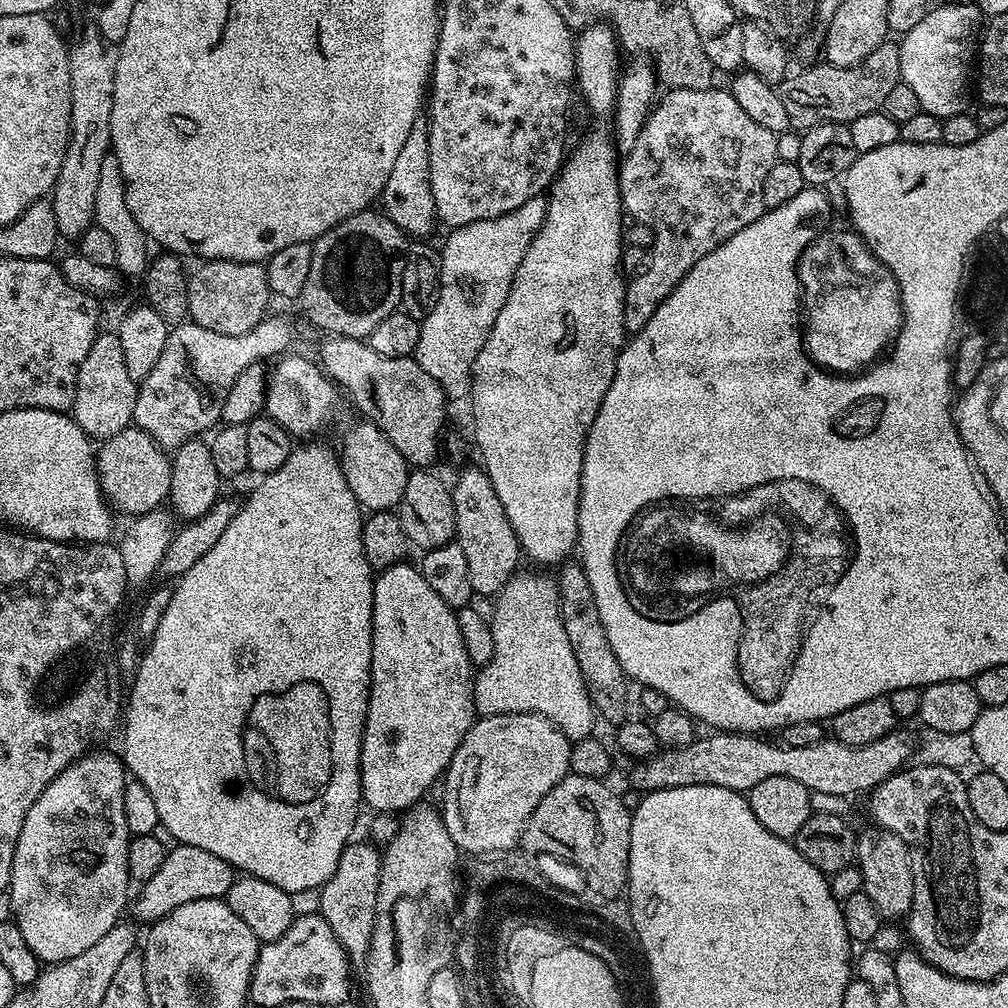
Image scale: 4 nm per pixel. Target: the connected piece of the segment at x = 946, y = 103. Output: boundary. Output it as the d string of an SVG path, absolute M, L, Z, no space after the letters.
M944 2L941 8L929 7L926 18L922 18L922 22L918 22L918 26L914 26L914 30L910 30L899 41L900 78L902 83L910 86L910 90L914 90L921 112L929 112L945 120L954 114L969 111L968 103L974 100L974 61L978 56L978 33L981 28L982 17L975 3L954 6L951 2Z

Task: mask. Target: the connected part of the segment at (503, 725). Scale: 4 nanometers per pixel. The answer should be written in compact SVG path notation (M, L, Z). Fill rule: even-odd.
M516 713L514 715L494 715L479 717L473 721L468 728L462 742L459 743L458 750L455 751L454 758L448 764L448 769L444 773L442 785L444 784L444 800L440 805L440 813L444 825L450 828L450 836L454 836L454 842L460 842L462 846L470 850L496 850L496 848L506 848L510 844L519 844L523 837L525 823L529 820L530 814L542 800L558 784L558 782L569 773L569 750L571 741L564 736L553 724L542 716L532 713Z

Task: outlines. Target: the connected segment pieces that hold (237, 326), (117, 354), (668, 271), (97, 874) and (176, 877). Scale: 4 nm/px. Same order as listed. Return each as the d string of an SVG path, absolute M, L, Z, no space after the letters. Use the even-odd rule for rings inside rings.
M209 260L199 265L200 269L196 273L187 277L188 282L188 296L189 296L189 310L187 319L198 326L206 326L206 330L214 330L214 334L230 334L237 336L238 334L246 334L250 330L254 330L254 326L258 326L258 322L264 319L266 313L269 311L268 300L270 301L270 293L268 290L268 269L260 262L238 262L237 260Z
M101 331L91 344L82 366L77 368L72 417L89 439L96 442L109 440L132 424L137 387L137 380L130 378L126 370L126 358L122 355L119 335L115 331Z
M713 86L711 88L703 88L702 90L673 88L665 91L665 93L665 96L663 93L655 101L654 107L649 111L648 117L644 120L642 130L635 133L632 140L632 148L623 157L622 163L618 168L620 174L620 200L624 203L625 213L631 219L633 216L638 223L645 224L652 231L652 257L648 260L648 269L641 276L634 277L633 280L631 277L627 281L624 290L624 327L629 333L642 330L642 326L646 326L650 314L654 314L654 310L658 310L658 306L662 306L662 302L672 293L674 286L678 286L678 282L682 282L684 275L699 260L706 258L706 254L710 254L718 246L722 246L722 242L726 242L731 236L738 234L738 230L750 226L750 222L754 222L758 217L764 215L766 209L762 202L762 186L766 183L766 174L770 174L770 166L774 166L777 161L777 133L766 130L766 126L758 126L758 122L754 122L754 118L750 118L750 114L746 114L746 110L742 110L742 106L738 106L738 102L734 102L731 91L724 89L723 92L719 86Z
M89 751L80 759L72 761L68 768L62 770L48 783L46 790L42 790L42 794L38 794L38 802L34 802L34 806L30 806L30 810L26 814L26 822L22 822L22 830L18 834L18 842L14 850L14 866L12 867L12 883L10 885L14 923L22 930L22 938L26 938L26 946L30 946L30 950L34 950L36 957L48 966L61 964L70 958L78 958L78 954L90 950L90 946L94 946L94 942L98 942L98 938L107 934L115 924L121 923L123 916L120 915L123 914L124 907L127 904L129 907L130 904L130 896L128 900L130 833L126 826L126 814L122 814L122 794L126 783L126 769L123 759L117 753L115 756L112 752L100 751Z
M176 844L165 855L162 870L158 870L154 878L145 880L139 885L140 897L137 900L135 897L134 900L136 916L140 920L155 922L170 914L170 910L186 906L186 902L221 899L227 895L237 875L236 869L222 858L218 858L218 854L210 854L210 850L198 850L198 846Z

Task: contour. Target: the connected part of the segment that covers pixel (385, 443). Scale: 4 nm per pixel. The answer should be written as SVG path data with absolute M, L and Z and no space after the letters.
M360 423L364 424L354 425L345 434L344 445L339 445L340 469L346 474L346 482L361 509L369 513L395 509L402 498L402 490L406 488L410 465L404 461L402 454L398 454L398 450L394 450L394 442L390 442L376 424Z

